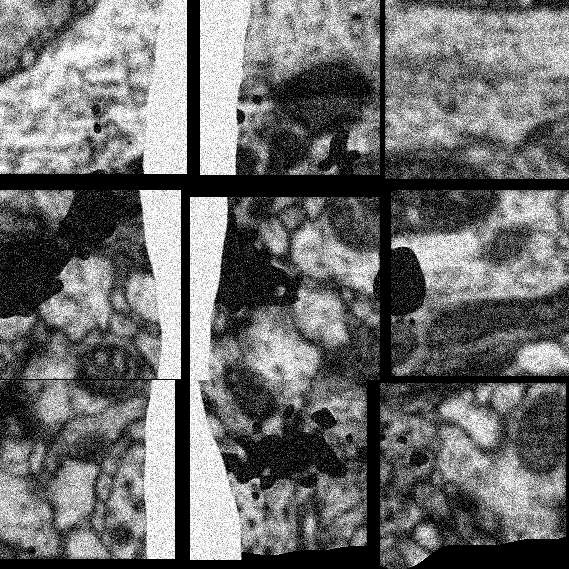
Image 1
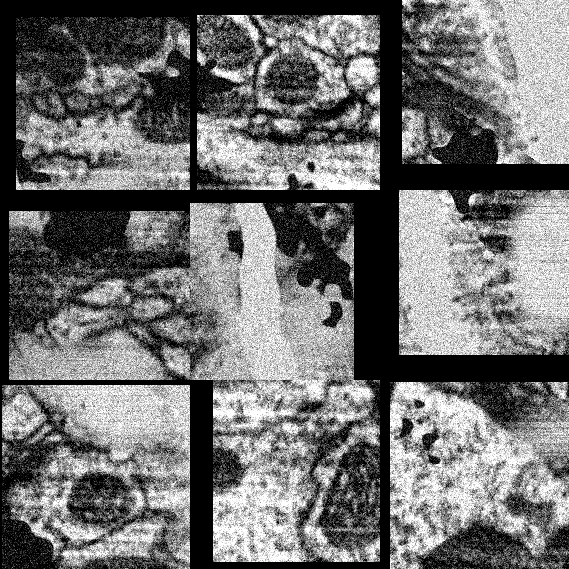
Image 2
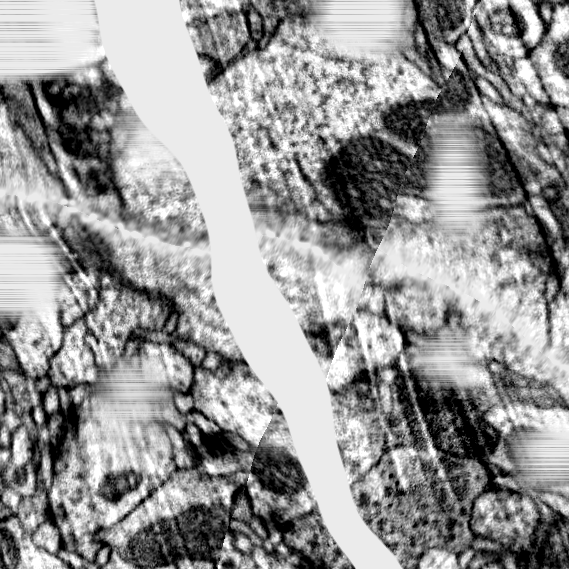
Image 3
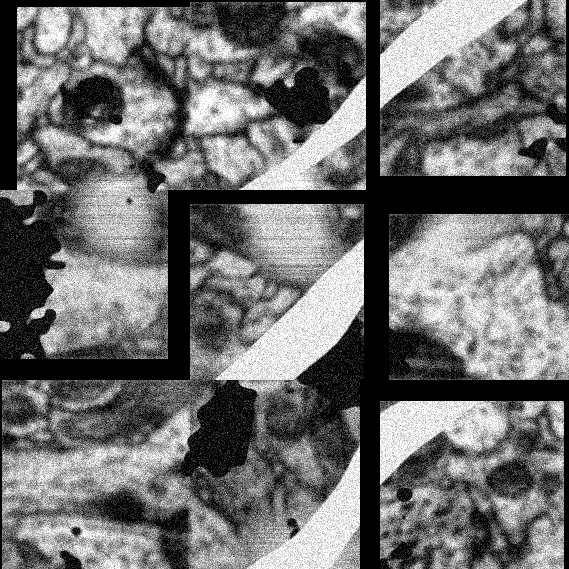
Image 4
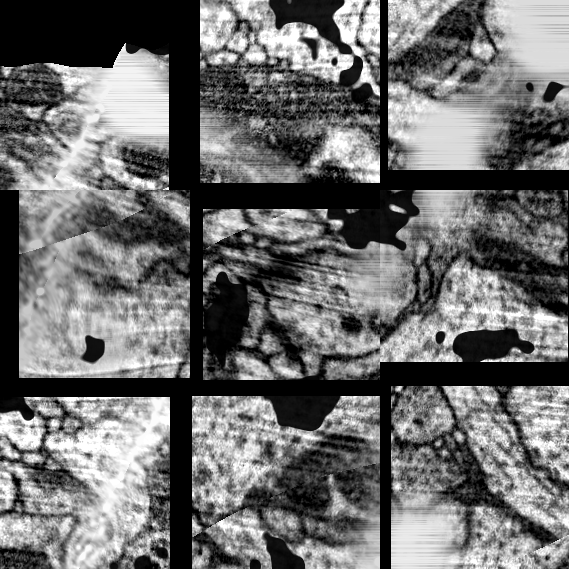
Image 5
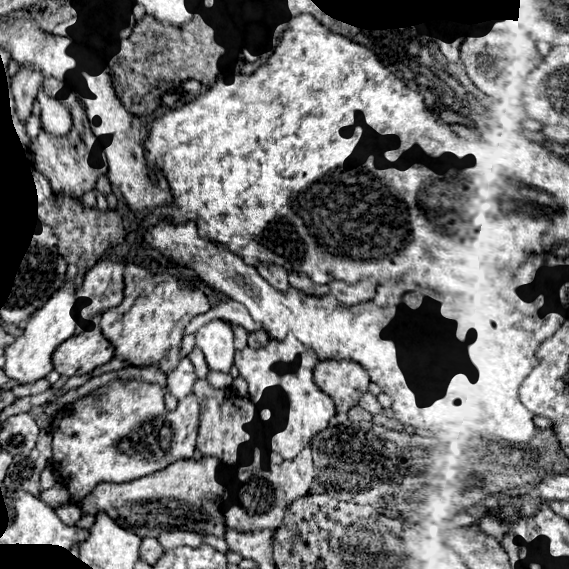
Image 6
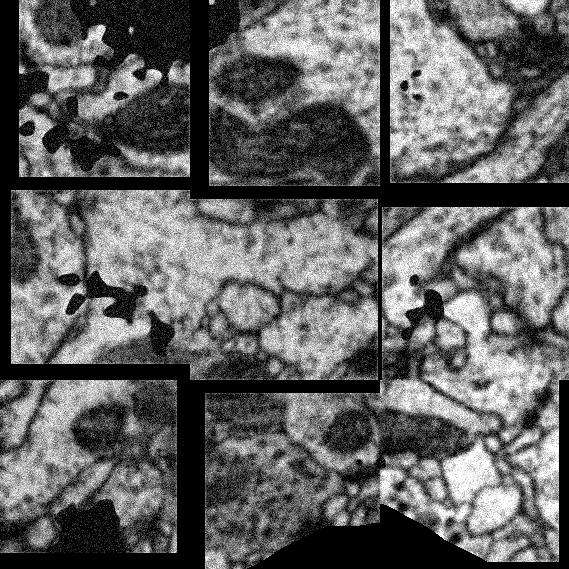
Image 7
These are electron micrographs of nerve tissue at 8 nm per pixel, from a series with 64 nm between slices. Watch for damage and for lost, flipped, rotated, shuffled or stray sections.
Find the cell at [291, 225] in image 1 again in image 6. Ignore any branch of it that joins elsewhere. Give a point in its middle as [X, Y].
[301, 284]

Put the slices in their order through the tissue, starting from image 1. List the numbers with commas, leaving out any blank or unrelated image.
1, 4, 2, 6, 5, 7, 3

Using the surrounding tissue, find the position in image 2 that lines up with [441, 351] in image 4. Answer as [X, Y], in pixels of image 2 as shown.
[448, 550]

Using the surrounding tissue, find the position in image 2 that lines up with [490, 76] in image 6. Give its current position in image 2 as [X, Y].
[208, 50]

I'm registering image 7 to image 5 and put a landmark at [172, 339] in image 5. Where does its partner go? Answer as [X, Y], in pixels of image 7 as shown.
[90, 215]

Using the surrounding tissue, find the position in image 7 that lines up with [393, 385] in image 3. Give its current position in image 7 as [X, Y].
[265, 370]

